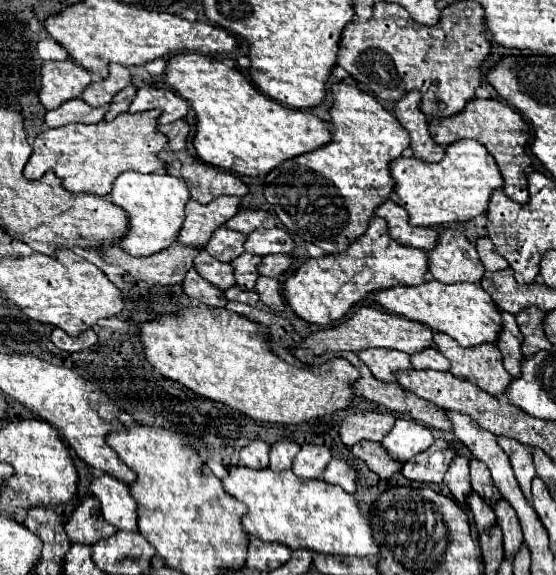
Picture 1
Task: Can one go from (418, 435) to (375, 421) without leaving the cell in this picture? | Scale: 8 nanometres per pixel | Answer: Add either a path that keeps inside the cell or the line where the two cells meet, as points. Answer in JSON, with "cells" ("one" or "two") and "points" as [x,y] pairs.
{"cells":"two","points":[[382,443],[382,440],[390,433],[390,430],[394,427],[394,424],[397,420],[397,416]]}

